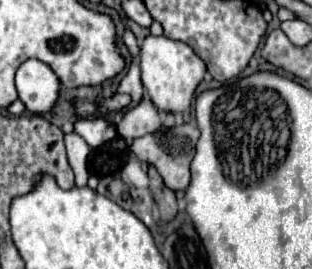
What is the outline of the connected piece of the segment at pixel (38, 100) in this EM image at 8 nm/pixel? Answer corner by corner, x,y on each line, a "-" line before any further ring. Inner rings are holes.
26,60
16,72
16,88
18,98
26,104
28,112
44,114
58,100
60,80
50,66
40,60

